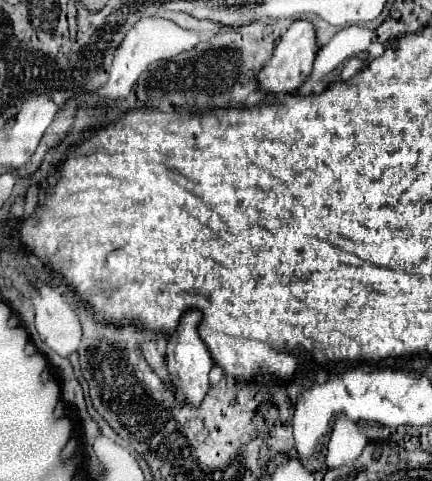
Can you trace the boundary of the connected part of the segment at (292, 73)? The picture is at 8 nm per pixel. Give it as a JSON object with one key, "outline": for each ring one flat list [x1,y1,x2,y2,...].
{"outline":[[296,20,286,30,286,34,280,38,280,42,274,48,272,58,266,62,266,66,258,74,258,86,262,90,274,92,274,94,296,90,302,82,306,82,310,78,316,52,318,52,318,40,316,40,316,30,314,30,312,22,308,22,308,20]]}

